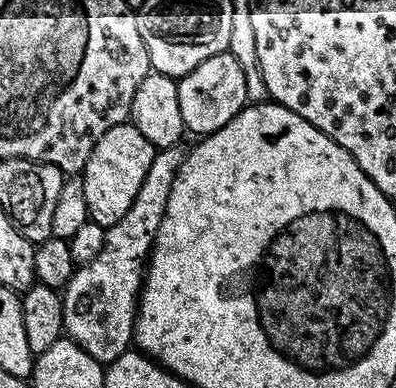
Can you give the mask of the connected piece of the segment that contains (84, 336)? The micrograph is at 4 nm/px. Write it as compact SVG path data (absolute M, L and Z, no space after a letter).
M175 145L155 150L152 165L148 165L148 174L144 176L144 185L140 185L140 193L136 193L136 201L132 201L128 213L124 213L116 225L106 228L104 249L100 249L99 255L93 261L88 261L88 265L75 267L74 275L61 292L64 309L62 330L65 338L80 345L88 357L103 365L116 361L125 351L131 350L134 343L134 317L138 314L138 300L146 277L146 265L150 251L154 248L160 221L164 221L164 209L168 205L168 193L172 193L172 181L176 181L176 173L184 158L183 148L180 148L181 146Z

